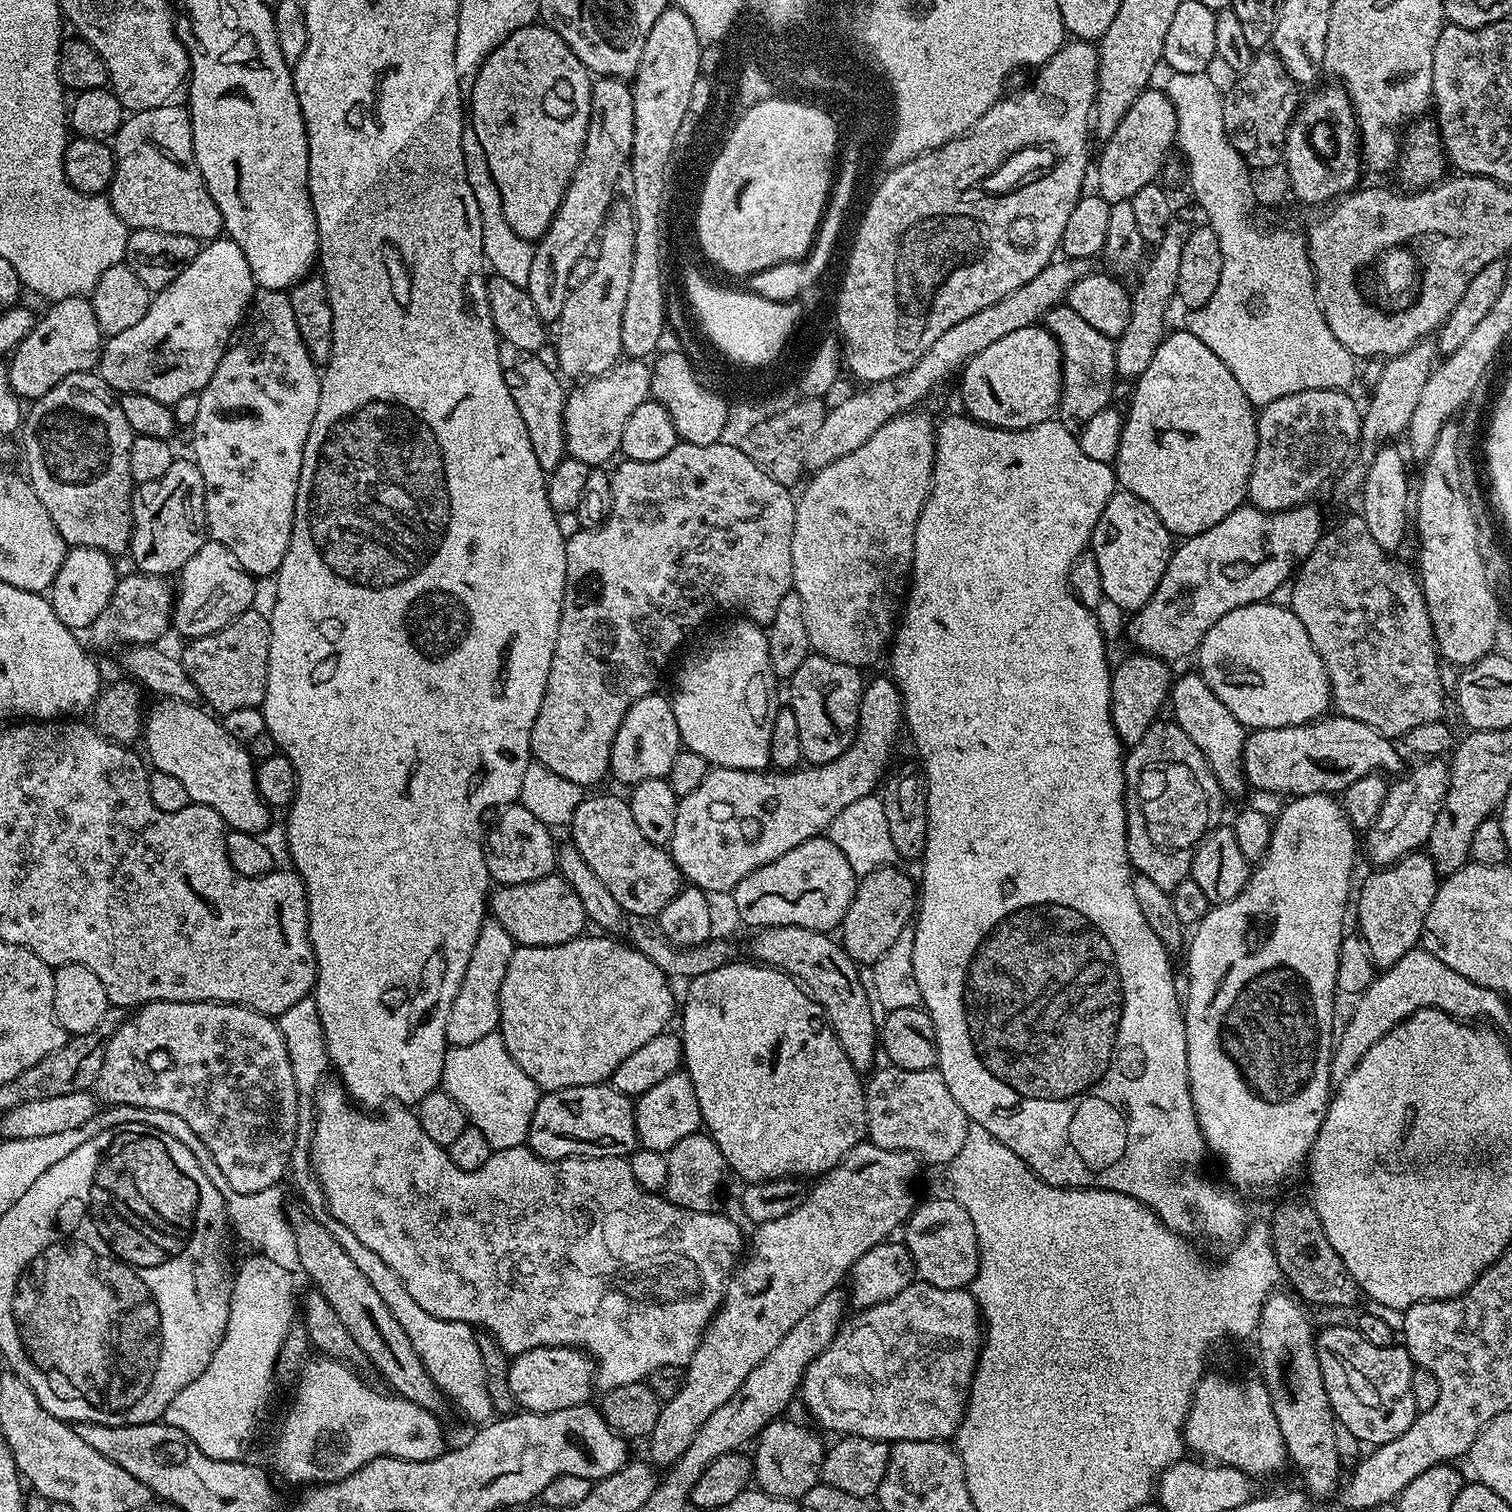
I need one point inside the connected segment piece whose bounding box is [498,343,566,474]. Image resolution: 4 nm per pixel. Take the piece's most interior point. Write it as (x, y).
(536, 390)

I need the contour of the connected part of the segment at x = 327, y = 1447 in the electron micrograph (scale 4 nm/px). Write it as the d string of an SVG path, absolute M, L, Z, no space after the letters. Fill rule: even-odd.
M308 1358L299 1365L296 1373L300 1373L296 1376L296 1393L292 1396L292 1405L276 1428L276 1437L272 1440L272 1464L276 1467L277 1477L285 1476L290 1483L299 1486L319 1486L346 1478L379 1456L397 1456L410 1462L426 1462L445 1452L444 1432L440 1429L441 1417L437 1413L428 1412L391 1391L379 1392L371 1388L359 1376L359 1371L342 1361L317 1359Z

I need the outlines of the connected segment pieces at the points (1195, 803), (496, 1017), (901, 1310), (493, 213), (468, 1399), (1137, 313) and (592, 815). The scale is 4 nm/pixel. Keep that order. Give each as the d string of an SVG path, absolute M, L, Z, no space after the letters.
M1160 718L1146 730L1142 742L1131 745L1124 756L1124 808L1128 812L1128 859L1135 871L1171 893L1178 882L1189 879L1196 845L1221 823L1222 793L1208 759L1171 719Z
M485 918L478 930L478 942L474 942L474 952L470 954L470 966L466 966L462 986L448 1015L444 1032L448 1036L449 1045L470 1046L470 1042L478 1042L478 1038L486 1038L486 1034L499 1029L502 978L506 978L506 966L510 966L513 951L512 936L506 934L495 918Z
M913 1282L902 1290L902 1294L894 1294L881 1304L857 1311L852 1321L841 1327L833 1341L820 1356L809 1362L804 1372L804 1378L799 1384L799 1399L804 1399L808 1412L824 1428L832 1432L840 1432L844 1436L861 1436L871 1440L895 1442L898 1440L943 1440L955 1437L964 1421L964 1410L968 1403L968 1390L972 1387L972 1373L976 1370L976 1362L980 1359L980 1345L982 1343L982 1317L980 1306L972 1297L971 1291L962 1288L939 1288L923 1282Z
M471 126L465 127L462 134L462 150L466 162L466 179L470 181L470 190L474 190L478 210L482 210L482 250L487 267L495 275L514 282L514 286L527 288L530 282L530 265L534 259L533 241L510 230L510 222L506 222L506 214L502 214L502 194L498 194L494 174L490 174L490 162L486 162L486 150L482 150L482 142L478 142L478 134L474 134Z
M347 1226L336 1228L336 1232L332 1232L330 1238L334 1236L336 1236L334 1242L338 1242L342 1250L346 1250L346 1255L353 1260L354 1266L358 1266L358 1271L370 1281L370 1286L378 1290L382 1302L386 1302L386 1306L390 1309L390 1314L398 1318L398 1326L406 1330L406 1338L410 1338L414 1350L418 1350L418 1358L422 1358L422 1366L426 1366L430 1378L441 1393L447 1399L449 1396L456 1403L457 1410L466 1419L473 1420L473 1425L480 1426L491 1421L494 1411L489 1391L486 1390L486 1373L478 1350L477 1333L472 1325L457 1320L434 1318L434 1314L426 1314L426 1310L422 1310L422 1306L418 1306L418 1302L410 1298L402 1278L398 1278L398 1274L394 1274L394 1270L390 1270L390 1266L386 1266L386 1262L382 1262L378 1254L374 1254L374 1250L362 1246L362 1242L354 1238L354 1233Z
M1173 218L1166 226L1166 234L1162 234L1162 242L1158 242L1151 249L1136 289L1134 287L1131 289L1130 322L1126 322L1126 330L1122 330L1122 334L1114 340L1116 374L1121 381L1135 382L1144 373L1146 366L1150 366L1150 358L1154 358L1158 346L1164 340L1166 335L1164 319L1168 316L1168 303L1173 303L1178 286L1178 266L1182 262L1182 246L1186 246L1186 238L1192 233L1192 229L1191 223L1187 224L1180 218Z
M585 795L578 810L574 810L570 831L570 843L586 858L586 866L598 874L606 890L614 894L614 902L618 902L625 913L659 917L666 902L680 892L682 877L671 855L661 845L642 838L642 830L634 823L634 814L630 814L630 806L623 795Z

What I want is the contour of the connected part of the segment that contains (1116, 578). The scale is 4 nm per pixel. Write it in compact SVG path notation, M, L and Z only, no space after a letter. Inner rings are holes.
M1117 490L1113 492L1110 502L1106 502L1106 510L1102 510L1094 526L1090 551L1098 562L1098 574L1102 574L1104 599L1118 602L1125 613L1135 614L1142 606L1146 606L1146 602L1150 602L1150 594L1154 594L1158 582L1162 582L1162 574L1166 574L1166 566L1174 551L1174 537L1162 518L1158 518L1158 514L1154 514L1154 510L1146 502L1142 502L1142 498L1138 498L1133 492Z

